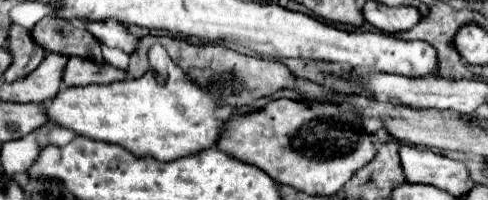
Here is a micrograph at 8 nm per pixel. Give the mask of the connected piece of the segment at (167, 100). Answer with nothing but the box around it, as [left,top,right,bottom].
[43,65,223,161]

